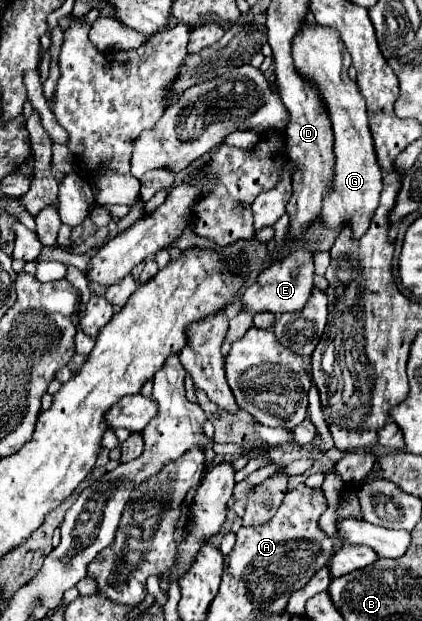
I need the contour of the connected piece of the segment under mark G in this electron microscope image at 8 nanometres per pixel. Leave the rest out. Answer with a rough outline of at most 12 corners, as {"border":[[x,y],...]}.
{"border":[[306,22],[294,66],[330,112],[328,228],[364,236],[382,174],[338,32]]}

